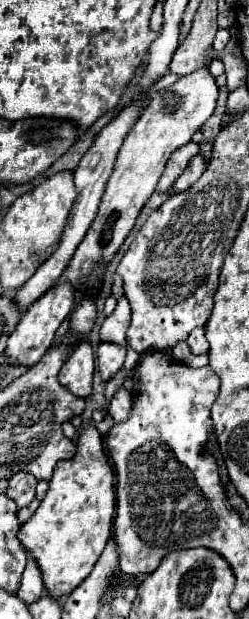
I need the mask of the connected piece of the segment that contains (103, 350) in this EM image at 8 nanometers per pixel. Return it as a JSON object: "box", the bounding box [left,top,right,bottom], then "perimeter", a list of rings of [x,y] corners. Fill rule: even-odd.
{"box":[97,342,127,382],"perimeter":[[[103,342],[97,348],[97,370],[103,382],[109,382],[121,368],[123,368],[123,360],[125,360],[127,348],[119,346],[119,344],[109,344]]]}

